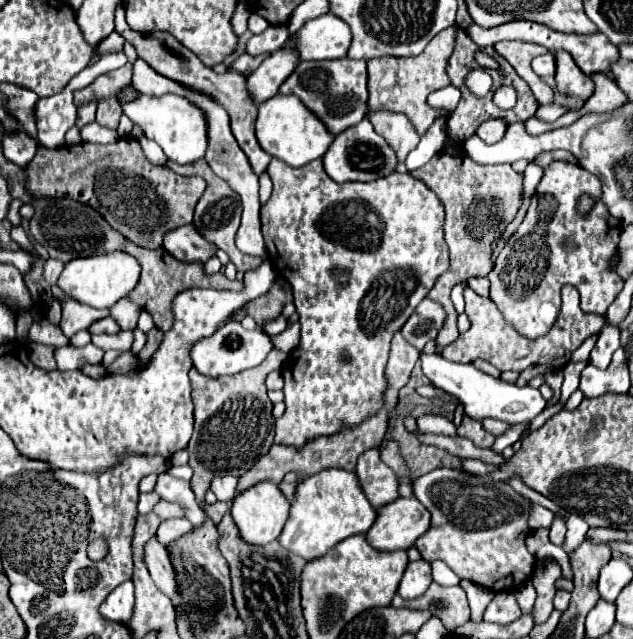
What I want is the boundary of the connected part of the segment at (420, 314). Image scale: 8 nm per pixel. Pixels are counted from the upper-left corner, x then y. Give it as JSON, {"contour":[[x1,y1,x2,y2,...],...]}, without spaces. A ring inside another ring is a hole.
{"contour":[[424,299,418,305,418,309,410,315,410,319,406,321,400,333,406,337,406,341,410,341,410,345,422,351,422,347,438,335,442,323,444,323,442,305,436,301]]}

